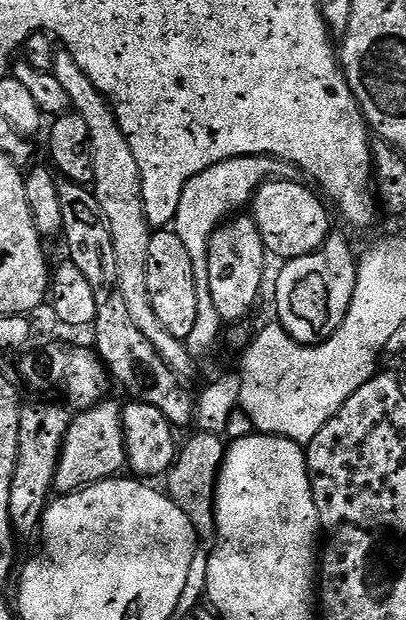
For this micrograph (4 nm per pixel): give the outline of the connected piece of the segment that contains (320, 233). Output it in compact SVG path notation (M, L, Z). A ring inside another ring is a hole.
M272 179L255 190L249 206L264 250L275 257L290 259L315 253L332 236L331 217L324 198L314 188L306 189L296 179Z

